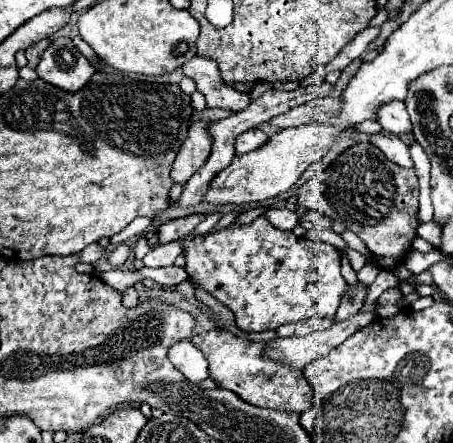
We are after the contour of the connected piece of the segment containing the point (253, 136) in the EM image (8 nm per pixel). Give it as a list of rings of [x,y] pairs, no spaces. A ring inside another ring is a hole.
[[[250,129],[250,131],[244,131],[242,135],[238,135],[238,139],[236,139],[236,155],[244,155],[244,153],[250,153],[250,151],[254,151],[254,149],[258,149],[258,147],[262,147],[264,143],[268,141],[268,137],[266,137],[266,133],[264,131],[260,131],[260,129]]]

